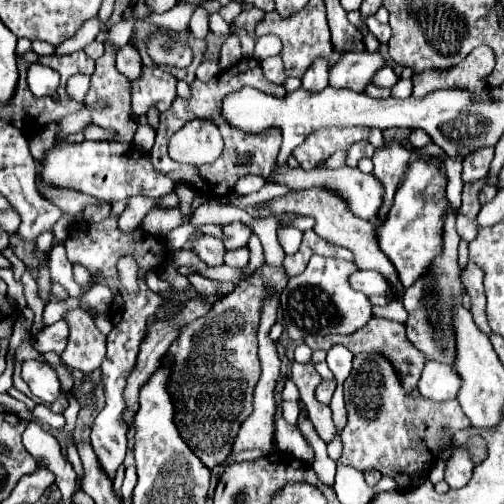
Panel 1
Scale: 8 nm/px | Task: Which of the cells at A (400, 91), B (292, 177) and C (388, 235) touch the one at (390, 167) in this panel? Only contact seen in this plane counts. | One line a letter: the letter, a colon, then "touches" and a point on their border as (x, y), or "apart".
A: apart
B: touches (382, 195)
C: touches (395, 193)

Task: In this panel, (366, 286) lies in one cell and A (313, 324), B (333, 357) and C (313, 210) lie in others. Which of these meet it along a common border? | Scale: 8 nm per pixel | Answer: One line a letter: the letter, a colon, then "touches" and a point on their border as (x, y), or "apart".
A: touches (353, 287)
B: apart
C: touches (378, 273)

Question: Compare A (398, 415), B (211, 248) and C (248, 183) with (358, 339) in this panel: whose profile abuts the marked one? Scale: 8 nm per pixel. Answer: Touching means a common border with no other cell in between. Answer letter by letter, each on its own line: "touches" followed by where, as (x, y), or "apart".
A: touches (391, 366)
B: apart
C: apart

